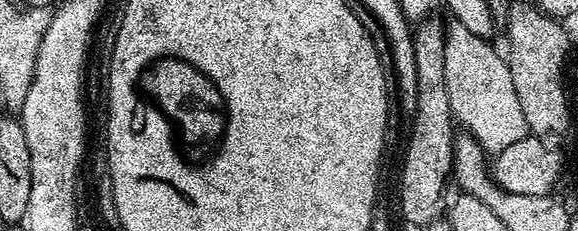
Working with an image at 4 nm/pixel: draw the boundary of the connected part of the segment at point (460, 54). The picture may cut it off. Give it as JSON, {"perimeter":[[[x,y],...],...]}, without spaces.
{"perimeter":[[[453,22],[444,29],[445,49],[444,65],[446,66],[447,92],[450,95],[451,110],[454,117],[469,116],[468,131],[477,139],[486,153],[496,154],[507,150],[511,142],[519,142],[529,132],[523,118],[523,106],[519,106],[519,94],[515,94],[515,82],[511,82],[511,70],[506,57],[501,56],[489,45],[490,41],[483,36],[471,34],[464,26]]]}

